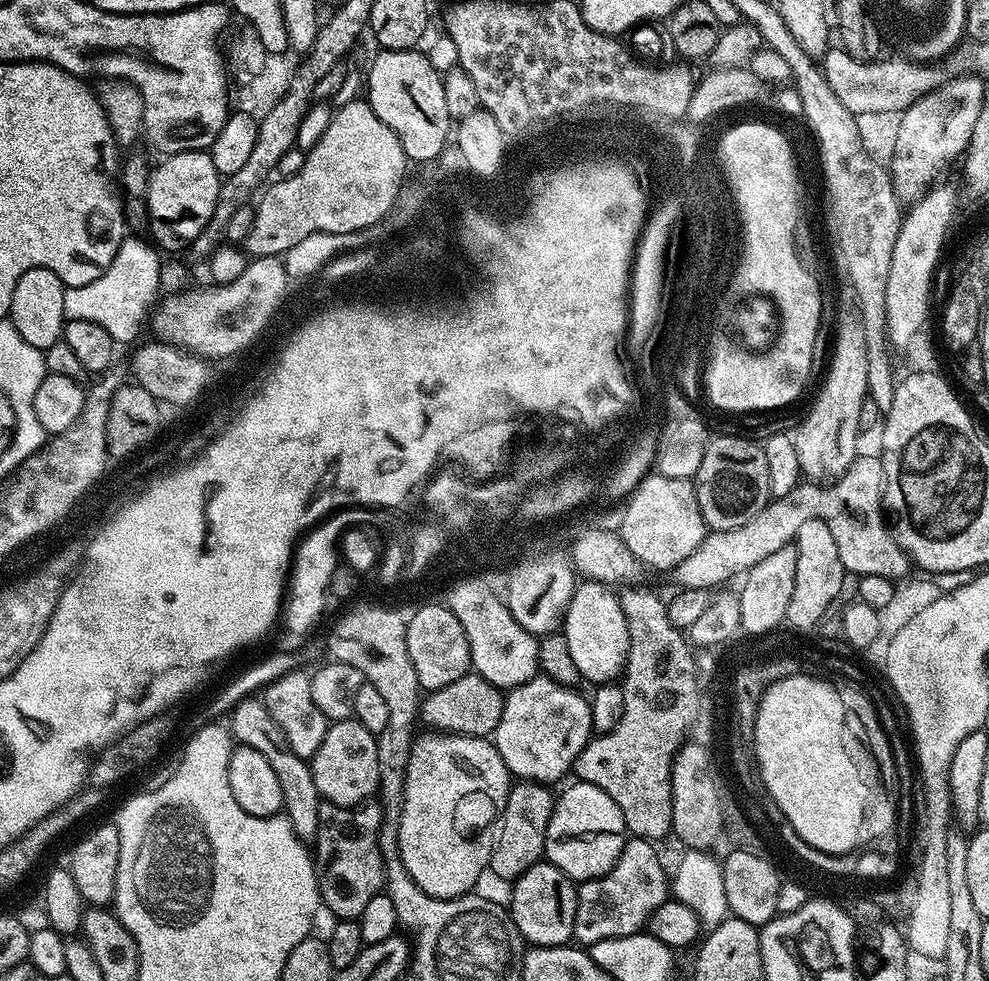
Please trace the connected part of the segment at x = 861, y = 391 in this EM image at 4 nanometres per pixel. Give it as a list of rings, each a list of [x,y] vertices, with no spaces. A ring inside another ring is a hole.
[[[859,327],[844,328],[834,336],[834,343],[830,348],[830,367],[823,377],[824,385],[812,404],[812,409],[804,416],[804,421],[797,426],[796,432],[791,433],[794,446],[798,450],[798,466],[801,473],[812,482],[835,482],[843,476],[849,464],[854,459],[852,447],[856,439],[861,439],[859,430],[859,415],[862,402],[870,396],[868,391],[868,355],[866,354],[866,338]]]

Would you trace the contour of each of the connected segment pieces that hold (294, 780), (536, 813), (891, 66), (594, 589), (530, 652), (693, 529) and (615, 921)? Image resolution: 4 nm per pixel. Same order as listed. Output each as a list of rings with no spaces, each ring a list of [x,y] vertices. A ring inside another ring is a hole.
[[[247,698],[240,701],[230,712],[230,732],[243,747],[258,750],[266,762],[270,762],[274,774],[278,774],[278,786],[282,786],[284,795],[283,811],[292,823],[292,829],[301,840],[308,842],[313,839],[318,830],[318,810],[322,803],[322,797],[318,786],[314,786],[314,778],[309,761],[299,756],[286,740],[278,722],[270,716],[270,710],[264,704],[263,699]]]
[[[520,780],[508,789],[504,813],[498,821],[498,831],[494,836],[492,857],[488,860],[488,868],[500,880],[514,882],[530,866],[541,863],[545,859],[546,830],[550,826],[553,789],[547,784],[538,784],[534,780]]]
[[[840,46],[829,47],[820,58],[821,72],[830,83],[830,90],[833,90],[843,106],[856,117],[874,111],[904,111],[918,97],[931,92],[935,87],[936,78],[930,74],[927,65],[901,58],[862,61]]]
[[[590,579],[577,583],[564,616],[562,631],[566,642],[570,642],[570,654],[581,677],[589,680],[592,686],[613,683],[623,673],[624,663],[628,661],[630,634],[626,630],[620,597],[609,585]]]
[[[479,583],[462,584],[452,595],[448,608],[462,622],[466,642],[470,642],[472,668],[486,682],[501,690],[511,690],[533,680],[538,674],[537,637],[518,623],[510,614],[505,601],[494,591]]]
[[[648,474],[627,497],[618,534],[641,565],[671,573],[700,549],[706,535],[702,510],[692,480]]]
[[[632,838],[625,843],[618,862],[605,876],[593,880],[585,880],[576,889],[576,913],[574,914],[573,937],[581,945],[591,946],[594,942],[602,942],[608,938],[633,936],[651,921],[654,910],[662,906],[670,896],[670,876],[664,873],[664,864],[656,853],[657,845],[650,840]]]

